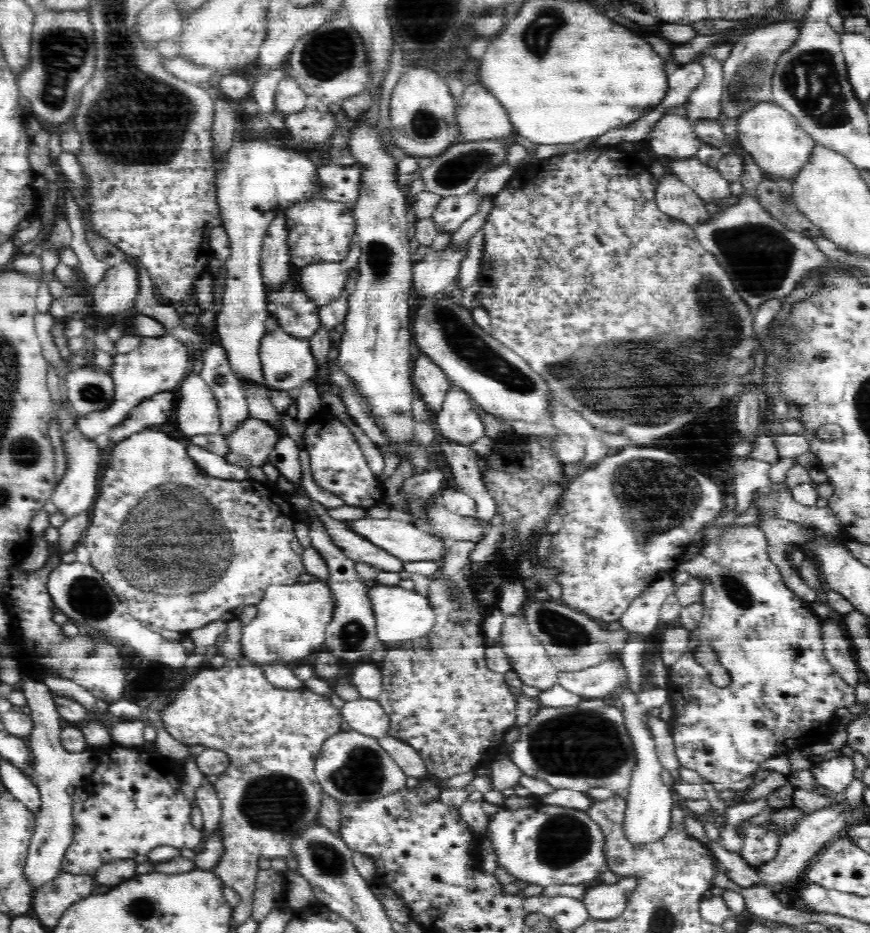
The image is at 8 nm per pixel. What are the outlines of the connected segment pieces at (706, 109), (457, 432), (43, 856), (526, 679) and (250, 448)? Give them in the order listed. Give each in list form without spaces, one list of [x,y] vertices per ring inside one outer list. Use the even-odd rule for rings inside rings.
[[[702,55],[705,73],[686,96],[684,117],[690,122],[716,121],[720,116],[720,96],[722,94],[722,62]]]
[[[452,386],[444,401],[444,410],[436,416],[442,438],[460,446],[470,446],[484,436],[484,426],[472,406],[470,397]]]
[[[21,681],[21,683],[24,684],[23,694],[27,698],[27,705],[30,708],[29,717],[32,721],[32,730],[28,735],[28,746],[35,760],[31,779],[38,787],[42,799],[42,808],[35,816],[37,824],[29,846],[28,864],[25,868],[30,882],[37,889],[58,874],[67,848],[73,843],[75,833],[73,801],[65,789],[70,785],[81,784],[84,778],[93,772],[98,766],[98,754],[90,749],[80,754],[67,754],[58,741],[62,717],[57,711],[54,696],[41,682]]]
[[[510,615],[504,624],[501,634],[502,646],[510,663],[511,670],[518,674],[524,685],[534,686],[542,691],[557,684],[559,670],[554,666],[554,657],[547,656],[544,645],[529,632],[529,627],[525,623],[522,615]]]
[[[250,417],[243,422],[240,429],[227,438],[227,444],[230,452],[249,454],[253,466],[261,466],[284,435],[284,427],[279,428],[266,420]]]

